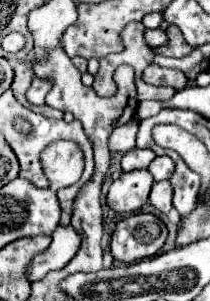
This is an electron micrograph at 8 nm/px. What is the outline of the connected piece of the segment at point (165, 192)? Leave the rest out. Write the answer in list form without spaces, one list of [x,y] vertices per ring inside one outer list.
[[[167,180],[153,184],[153,188],[151,188],[151,204],[153,204],[159,212],[167,214],[167,212],[173,208],[173,206],[171,206],[171,198],[173,198],[173,188],[171,188],[171,184],[169,184]]]

